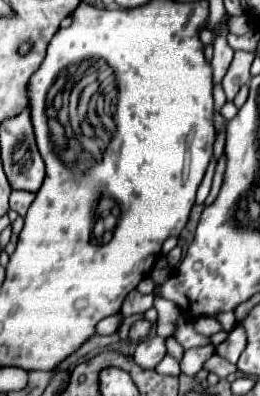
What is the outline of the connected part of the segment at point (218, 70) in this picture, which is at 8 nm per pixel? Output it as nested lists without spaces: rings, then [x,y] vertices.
[[[224,19],[220,25],[220,31],[218,31],[218,37],[214,41],[214,55],[210,61],[214,85],[222,83],[222,79],[224,79],[224,75],[232,63],[232,57],[234,57],[234,49],[226,43],[226,35],[228,35],[228,27],[226,27],[226,19]]]

